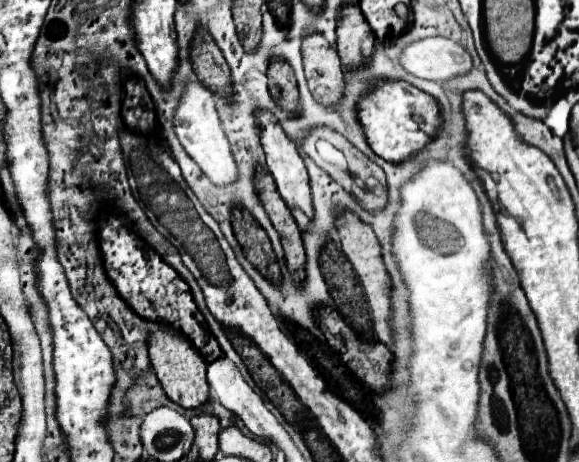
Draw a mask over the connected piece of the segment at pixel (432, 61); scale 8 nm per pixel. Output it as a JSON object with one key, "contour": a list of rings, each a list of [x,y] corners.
{"contour":[[[422,38],[404,48],[400,64],[406,72],[432,82],[444,82],[472,68],[470,54],[448,38]]]}

